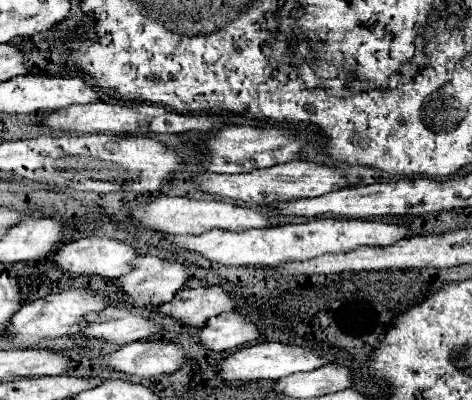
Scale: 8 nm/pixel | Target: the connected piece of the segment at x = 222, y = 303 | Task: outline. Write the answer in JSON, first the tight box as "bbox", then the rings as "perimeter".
{"bbox":[156,286,236,326],"perimeter":[[[200,286],[200,288],[182,288],[176,292],[172,302],[162,304],[156,312],[174,316],[188,326],[204,326],[208,318],[234,312],[236,298],[222,286]]]}

